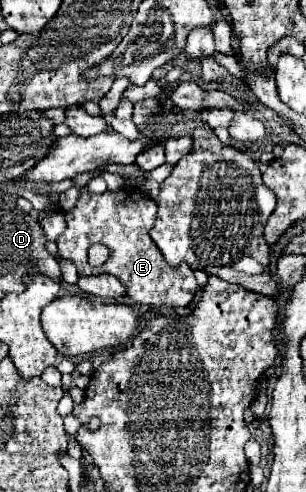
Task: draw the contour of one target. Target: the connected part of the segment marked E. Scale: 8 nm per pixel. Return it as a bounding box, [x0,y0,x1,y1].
[56,187,198,307]

